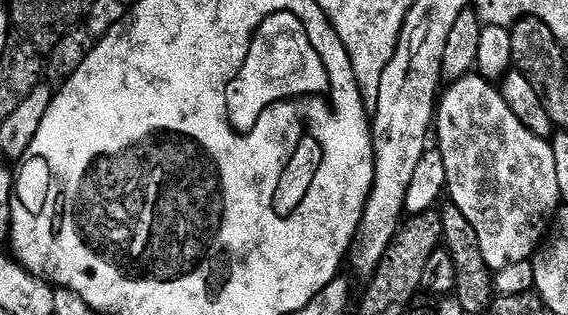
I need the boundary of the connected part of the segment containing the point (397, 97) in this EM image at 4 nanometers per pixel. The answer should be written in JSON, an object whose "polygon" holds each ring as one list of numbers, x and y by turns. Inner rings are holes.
{"polygon":[[410,21,406,28,402,30,401,39,398,41,397,51,385,68,384,75,381,76,380,91,374,102,376,111,372,113,371,137,374,145,374,186,370,188,370,197,366,200,366,209,362,213,362,221,358,225,358,233,354,236,352,252,349,254,349,264,354,264,354,269,358,273,370,275,377,270,382,257,386,254,386,249,398,236,398,230,404,221,406,213,405,197,412,184,412,175,415,174,416,167,428,151,428,133,432,131,432,126,436,117,437,102,442,85,442,65,444,50,446,45,434,45,434,49,426,49,426,41,422,41,422,29]]}

